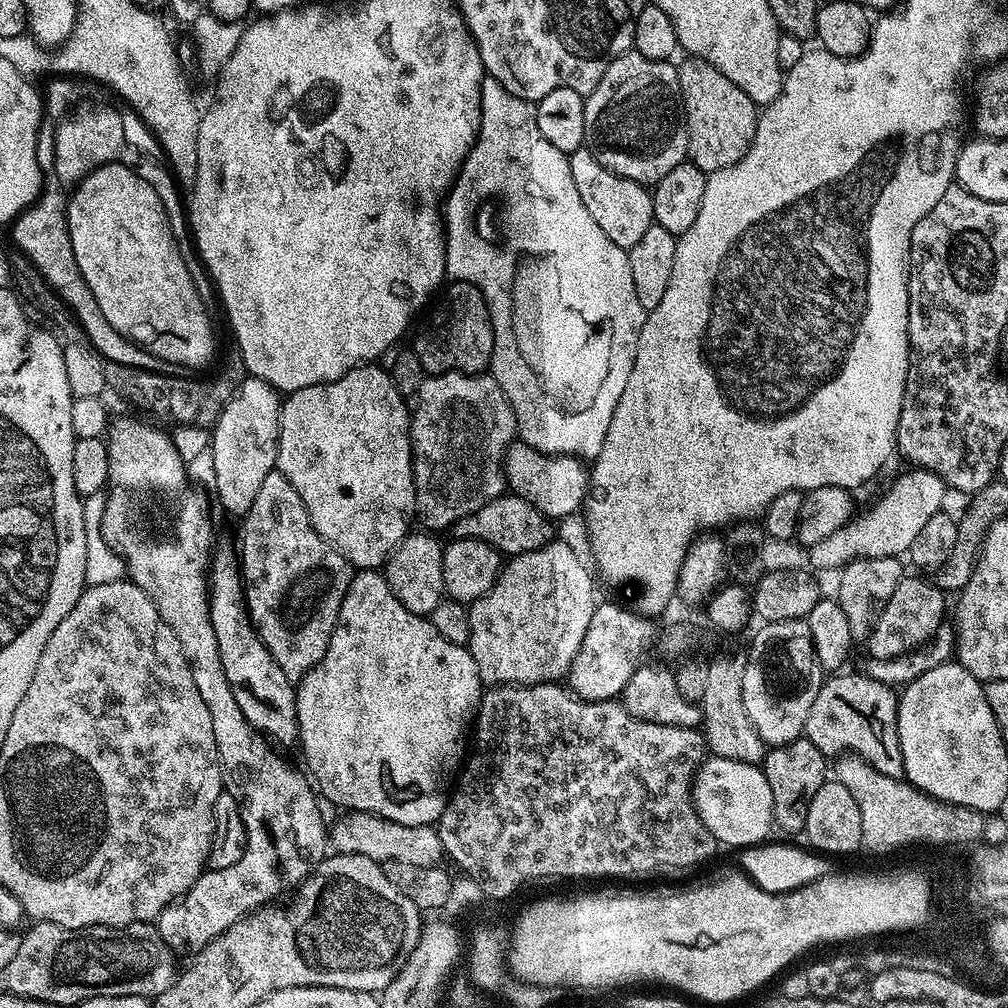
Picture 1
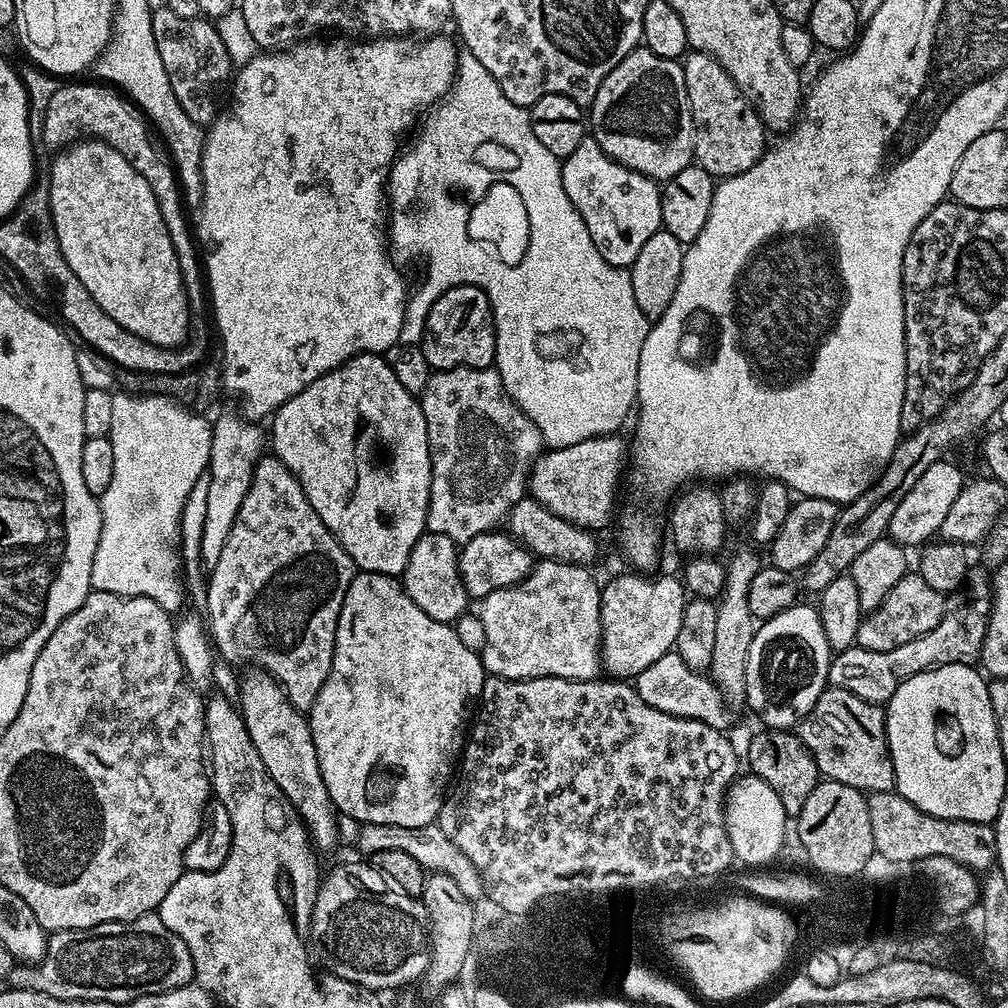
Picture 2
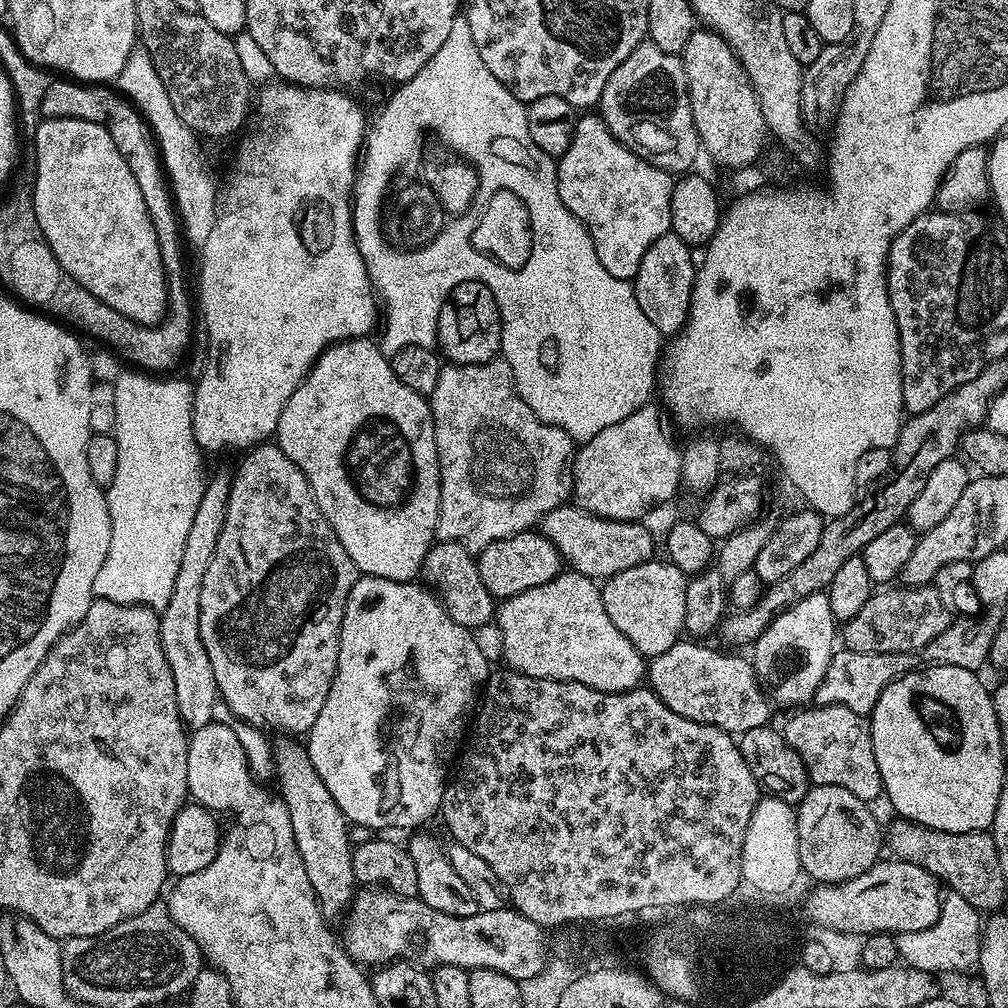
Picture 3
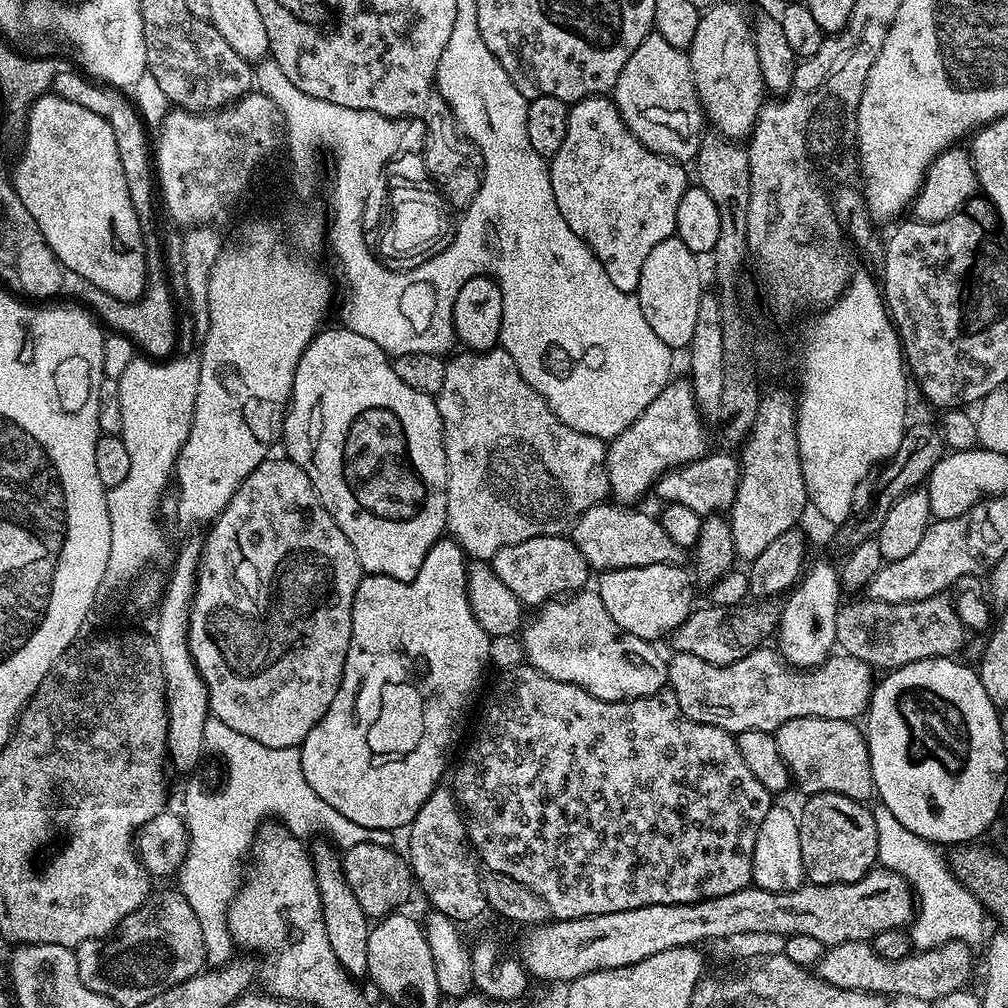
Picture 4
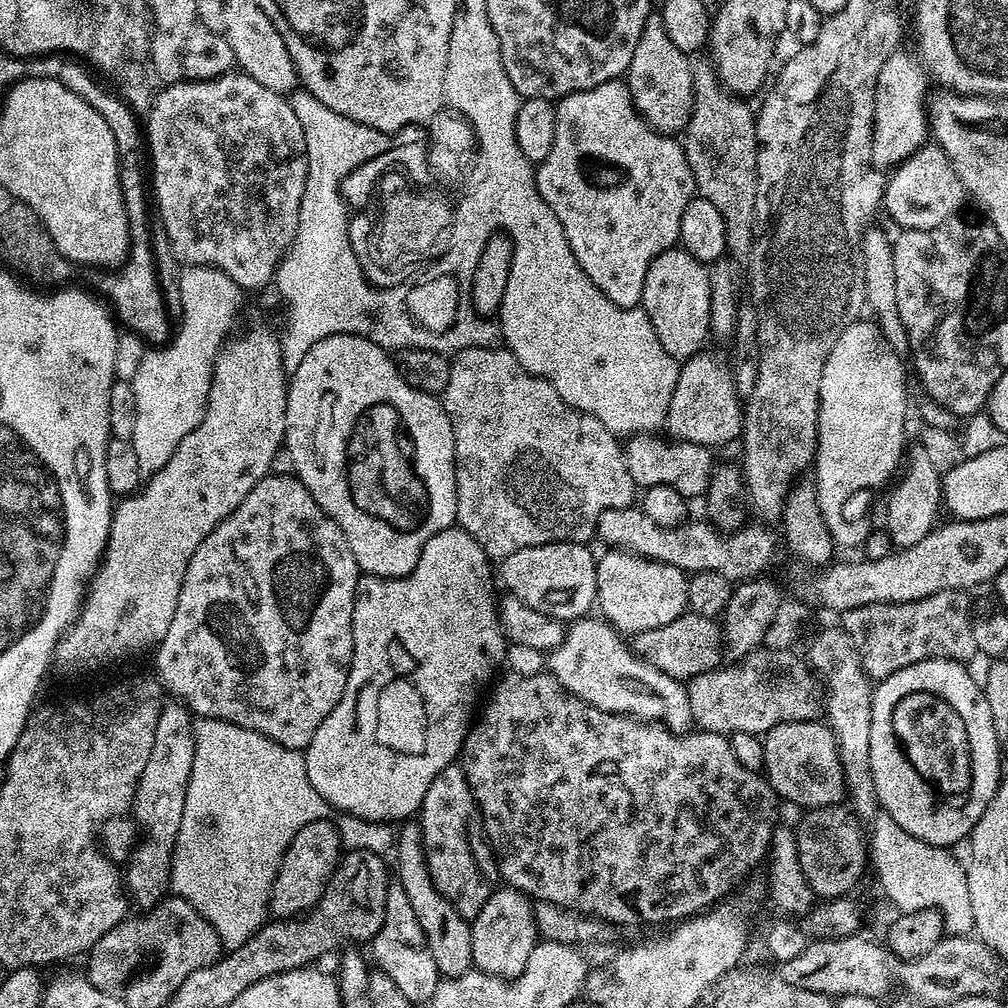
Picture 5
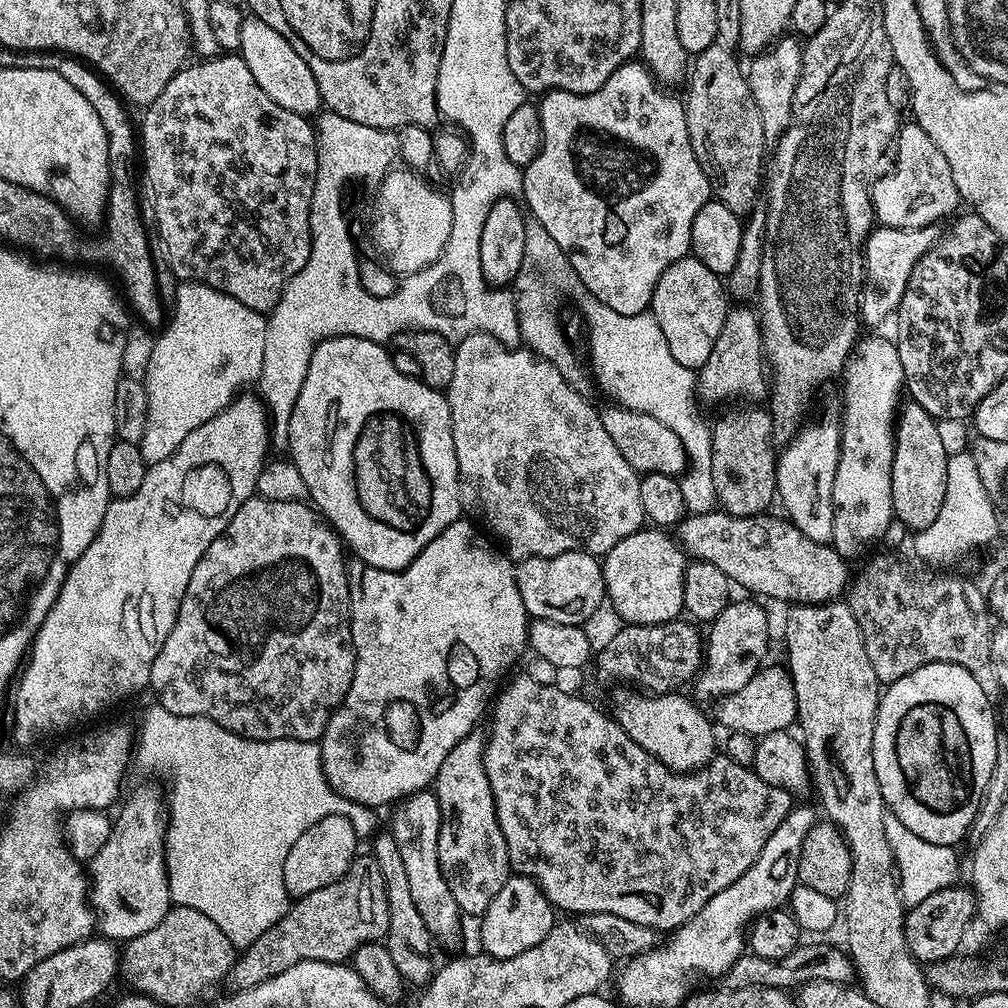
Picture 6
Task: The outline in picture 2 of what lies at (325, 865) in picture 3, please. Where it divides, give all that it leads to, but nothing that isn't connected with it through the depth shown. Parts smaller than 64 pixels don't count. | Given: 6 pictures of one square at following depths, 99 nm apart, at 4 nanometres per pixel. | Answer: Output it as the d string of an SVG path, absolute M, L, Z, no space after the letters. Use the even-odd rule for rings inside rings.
M245 672L248 673L238 684L238 711L250 734L250 742L254 742L254 750L258 750L262 766L266 766L266 774L270 774L278 790L282 790L304 823L308 839L321 853L328 852L336 844L338 813L326 790L326 782L322 782L322 770L318 766L307 715L292 705L284 687L269 672Z

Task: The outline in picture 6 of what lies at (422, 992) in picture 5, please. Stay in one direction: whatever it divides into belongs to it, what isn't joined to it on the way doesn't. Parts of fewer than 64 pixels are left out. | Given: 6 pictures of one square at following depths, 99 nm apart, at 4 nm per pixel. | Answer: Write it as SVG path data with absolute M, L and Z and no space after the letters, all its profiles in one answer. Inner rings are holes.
M384 830L381 836L372 840L372 853L370 859L380 869L380 877L384 880L384 889L388 906L386 921L388 920L388 937L386 943L390 950L390 958L394 958L394 966L398 966L398 974L405 981L423 985L431 977L434 964L431 964L420 952L428 952L434 947L431 934L426 930L426 922L418 915L414 907L414 898L410 898L410 885L406 879L406 869L402 866L402 857L398 851L398 842L394 842L391 831Z

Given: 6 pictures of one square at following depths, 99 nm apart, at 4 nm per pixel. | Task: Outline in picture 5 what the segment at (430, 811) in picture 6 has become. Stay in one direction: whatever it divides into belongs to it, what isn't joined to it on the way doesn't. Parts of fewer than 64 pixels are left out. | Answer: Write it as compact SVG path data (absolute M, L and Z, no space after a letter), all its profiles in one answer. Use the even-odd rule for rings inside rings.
M404 822L399 828L400 833L397 836L395 833L394 836L394 844L396 840L394 876L402 886L402 890L406 890L406 898L414 910L414 918L418 918L418 926L422 926L422 934L428 943L430 958L434 958L434 966L444 978L461 976L473 971L470 950L471 923L465 920L462 914L458 914L456 907L441 894L438 886L434 886L434 878L430 878L430 870L426 866L426 854L419 823Z

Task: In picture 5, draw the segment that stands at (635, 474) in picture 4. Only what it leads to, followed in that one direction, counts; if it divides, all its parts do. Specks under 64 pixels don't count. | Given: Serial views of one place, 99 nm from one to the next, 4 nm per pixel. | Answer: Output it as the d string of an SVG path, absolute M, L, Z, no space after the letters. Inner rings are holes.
M701 350L680 364L678 382L674 386L666 417L669 437L715 450L719 444L728 444L735 436L737 439L743 422L742 398L736 393L729 365L725 361L724 364L720 360L712 361L708 350Z

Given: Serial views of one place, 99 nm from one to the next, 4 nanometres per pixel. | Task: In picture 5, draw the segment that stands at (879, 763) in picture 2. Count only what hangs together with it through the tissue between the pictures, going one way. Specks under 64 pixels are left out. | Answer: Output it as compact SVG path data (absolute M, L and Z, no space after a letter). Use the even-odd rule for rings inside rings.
M819 719L782 722L763 733L763 775L781 801L789 800L800 810L828 808L840 804L846 796L844 767L840 764L840 748L827 723Z

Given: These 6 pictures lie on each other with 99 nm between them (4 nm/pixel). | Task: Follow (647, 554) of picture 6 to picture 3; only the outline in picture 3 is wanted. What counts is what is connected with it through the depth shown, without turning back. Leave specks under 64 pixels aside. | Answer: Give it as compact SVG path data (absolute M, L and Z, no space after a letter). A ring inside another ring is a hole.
M659 558L647 560L644 564L630 566L630 570L622 570L618 574L603 581L600 593L602 602L606 606L606 614L610 614L610 622L630 638L632 645L646 658L651 658L670 650L684 632L684 619L686 618L686 586L689 577L678 566Z

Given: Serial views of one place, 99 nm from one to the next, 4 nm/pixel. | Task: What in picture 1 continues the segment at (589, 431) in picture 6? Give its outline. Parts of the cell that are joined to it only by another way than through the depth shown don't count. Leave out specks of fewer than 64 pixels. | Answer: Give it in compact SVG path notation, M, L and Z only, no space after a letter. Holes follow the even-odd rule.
M438 372L425 375L410 408L412 473L419 515L429 529L470 516L488 500L505 495L502 450L517 439L516 415L490 374Z

